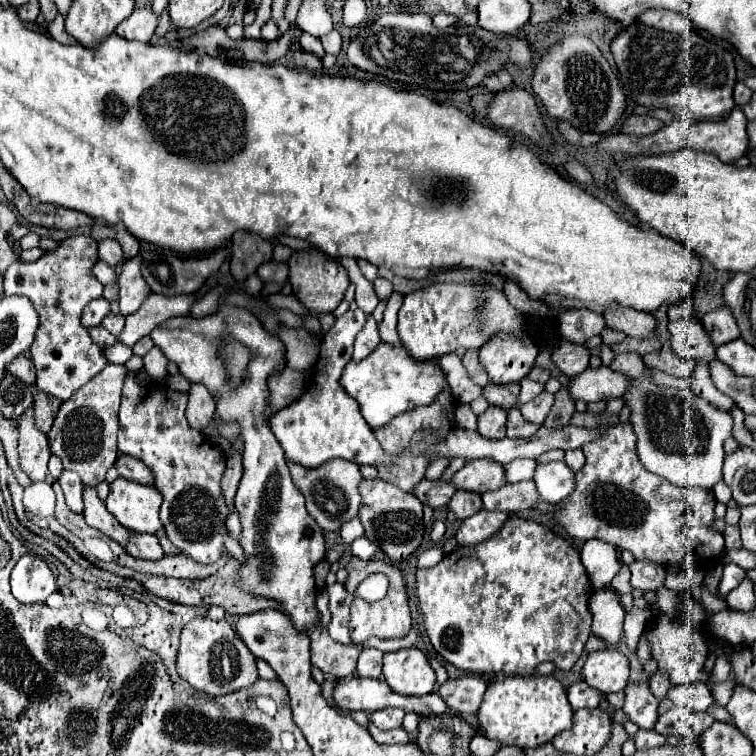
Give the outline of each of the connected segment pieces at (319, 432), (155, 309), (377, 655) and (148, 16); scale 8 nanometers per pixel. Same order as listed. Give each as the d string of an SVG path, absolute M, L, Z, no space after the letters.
M359 308L347 310L343 316L335 318L335 324L323 334L321 356L311 370L305 394L301 394L295 402L291 402L269 418L269 426L277 436L287 460L297 462L301 466L321 466L333 458L345 458L373 466L393 464L393 458L383 452L373 430L361 416L355 398L343 392L339 384L341 372L352 358L353 338L357 336L361 322L365 322L365 312Z
M151 292L143 300L143 304L137 312L125 316L125 326L119 334L119 340L127 346L133 346L139 338L147 336L155 326L159 326L167 318L187 314L195 300L197 300L195 296L187 296L187 294L163 296L163 294Z
M363 648L359 662L357 662L357 672L363 678L379 678L381 676L381 666L383 666L383 652L377 648Z
M139 8L133 10L133 14L127 20L123 20L115 32L125 40L149 42L155 34L155 26L157 26L157 14L153 14L151 8Z

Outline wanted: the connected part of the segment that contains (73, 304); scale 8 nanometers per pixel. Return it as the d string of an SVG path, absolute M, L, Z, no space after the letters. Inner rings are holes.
M71 236L59 244L55 252L45 252L37 262L13 262L3 274L3 286L7 296L27 296L37 314L39 328L31 344L31 360L37 370L37 388L55 394L59 400L71 398L71 394L99 374L105 364L103 348L93 342L87 330L81 326L81 310L93 298L103 296L103 284L91 274L91 266L97 262L97 242L91 236Z

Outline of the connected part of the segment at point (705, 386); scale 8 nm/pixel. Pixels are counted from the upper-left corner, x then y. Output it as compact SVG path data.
M699 360L699 362L697 362L695 382L693 382L691 386L693 386L693 392L701 394L701 398L709 398L715 406L725 406L725 410L731 410L733 400L715 388L715 384L711 382L709 364L707 364L705 360Z

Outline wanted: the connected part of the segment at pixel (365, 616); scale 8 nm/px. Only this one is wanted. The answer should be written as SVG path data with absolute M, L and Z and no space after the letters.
M353 558L347 564L349 570L349 580L345 584L345 588L349 592L355 592L357 586L371 574L381 572L389 578L389 590L385 594L385 598L377 600L377 602L367 602L363 598L355 598L351 604L351 622L349 622L349 632L351 632L351 640L357 644L363 644L369 636L377 636L377 638L403 638L407 636L407 632L411 630L411 612L409 612L409 604L407 604L407 588L405 588L405 578L403 572L399 568L395 568L393 564L385 562L385 560L357 560Z

